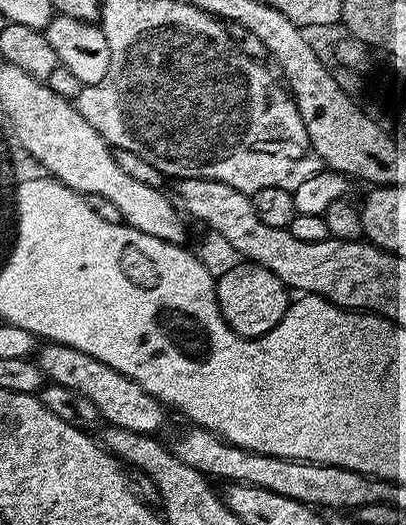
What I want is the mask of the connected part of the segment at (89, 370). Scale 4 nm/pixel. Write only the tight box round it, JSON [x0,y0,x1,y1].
[35,341,167,436]

